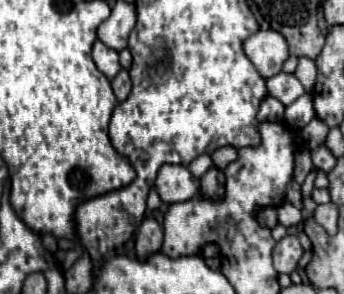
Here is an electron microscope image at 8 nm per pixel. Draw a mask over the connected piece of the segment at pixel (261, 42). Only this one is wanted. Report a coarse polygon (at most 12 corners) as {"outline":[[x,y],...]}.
{"outline":[[256,31],[244,53],[268,79],[282,71],[288,43],[278,31]]}

